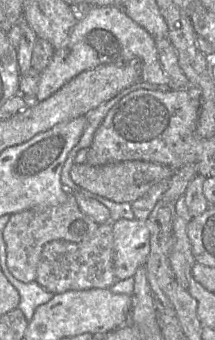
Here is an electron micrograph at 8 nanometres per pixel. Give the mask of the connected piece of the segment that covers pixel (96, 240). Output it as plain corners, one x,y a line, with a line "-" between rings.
112,222
99,225
96,235
85,243
64,240
48,242
43,247
37,267
36,282
53,294
69,290
110,288
116,281
113,267

